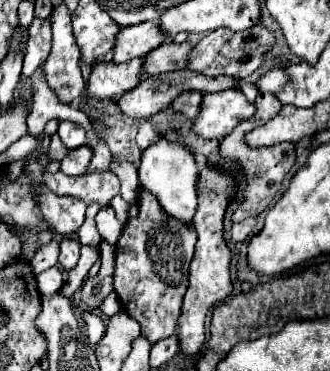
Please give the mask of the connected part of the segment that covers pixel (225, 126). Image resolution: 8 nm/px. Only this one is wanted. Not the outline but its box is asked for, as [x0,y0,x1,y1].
[193,89,255,139]

